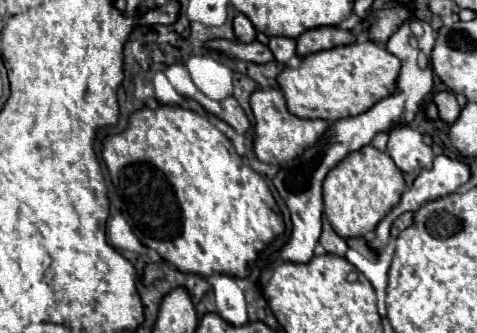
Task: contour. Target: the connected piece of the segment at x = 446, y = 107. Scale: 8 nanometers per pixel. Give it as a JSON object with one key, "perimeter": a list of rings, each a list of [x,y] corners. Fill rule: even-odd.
{"perimeter":[[[446,90],[446,92],[438,92],[436,96],[434,96],[434,102],[436,102],[436,106],[438,106],[438,110],[440,110],[440,118],[444,120],[444,122],[454,122],[458,116],[460,116],[460,106],[458,106],[458,102],[456,102],[456,96],[454,96],[454,92],[450,92],[450,90]]]}

